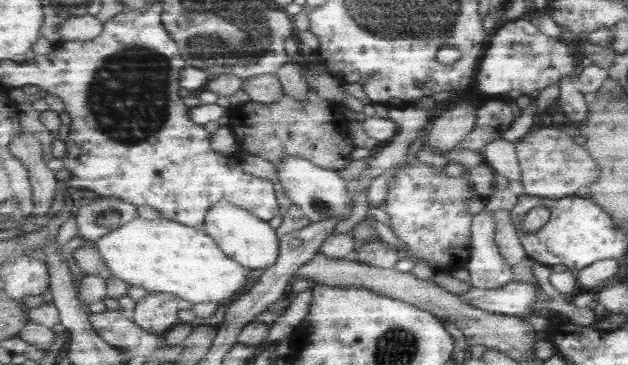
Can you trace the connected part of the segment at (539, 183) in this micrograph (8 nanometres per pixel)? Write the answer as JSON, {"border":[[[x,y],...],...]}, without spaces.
{"border":[[[545,125],[527,133],[516,142],[518,159],[522,168],[524,193],[541,198],[560,199],[573,194],[583,194],[600,173],[597,161],[583,146],[575,144],[571,134],[563,133],[557,126]]]}

